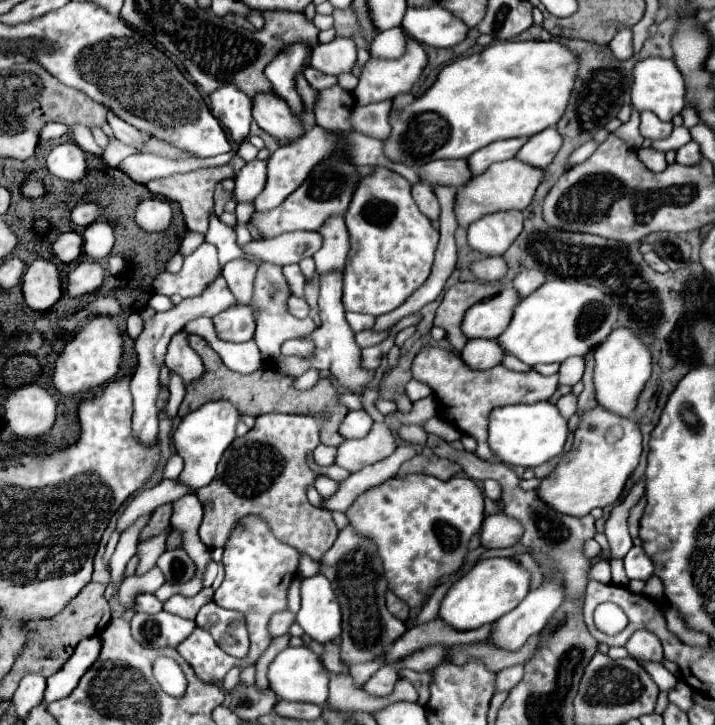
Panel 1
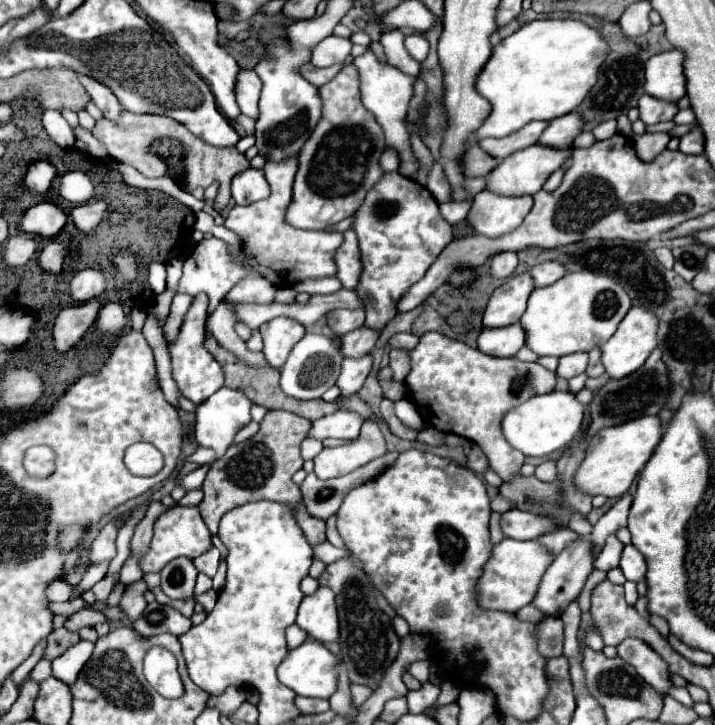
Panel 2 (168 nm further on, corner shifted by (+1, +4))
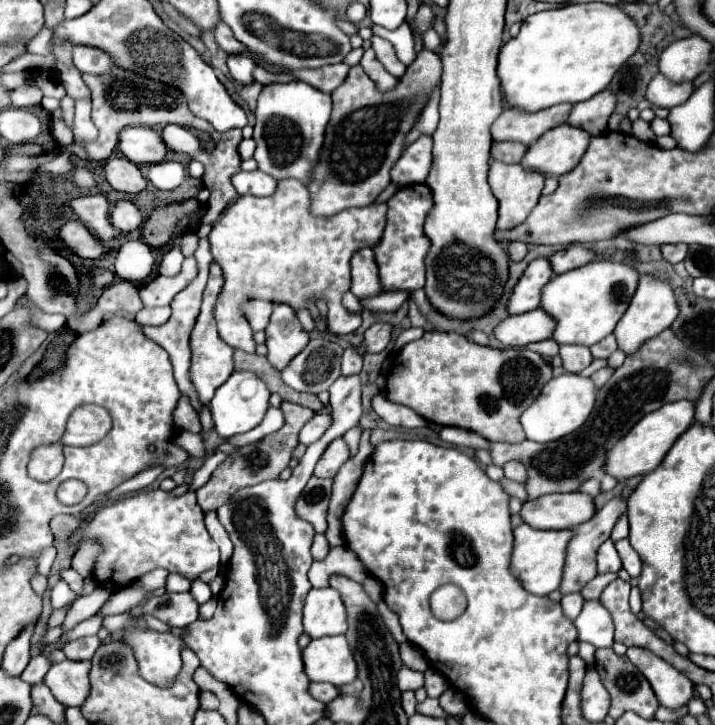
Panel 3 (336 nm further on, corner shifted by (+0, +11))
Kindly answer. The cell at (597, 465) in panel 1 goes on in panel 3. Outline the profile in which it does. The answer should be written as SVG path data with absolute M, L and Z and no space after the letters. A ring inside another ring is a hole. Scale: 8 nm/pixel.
M675 401L675 403L663 405L655 413L645 415L641 421L637 421L633 429L629 429L629 433L625 433L625 437L621 437L621 441L617 441L617 445L613 445L613 449L609 449L603 471L615 477L617 481L627 481L635 475L645 475L653 471L663 461L665 453L671 449L675 439L691 425L691 421L693 421L691 401Z

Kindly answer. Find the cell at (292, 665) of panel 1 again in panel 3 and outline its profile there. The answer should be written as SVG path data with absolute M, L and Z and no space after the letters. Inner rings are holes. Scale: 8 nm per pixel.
M343 635L311 639L303 649L303 665L309 681L343 687L357 677L353 653Z

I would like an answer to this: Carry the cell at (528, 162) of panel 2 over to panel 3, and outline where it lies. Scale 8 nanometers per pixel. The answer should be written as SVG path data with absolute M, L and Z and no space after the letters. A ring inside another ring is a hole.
M557 125L531 143L521 159L525 169L545 175L563 175L571 171L589 145L589 133L571 125Z

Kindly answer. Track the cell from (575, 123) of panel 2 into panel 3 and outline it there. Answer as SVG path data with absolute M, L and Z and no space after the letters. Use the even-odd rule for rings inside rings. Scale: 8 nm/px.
M605 89L595 97L591 97L589 101L573 105L573 109L569 111L567 123L585 129L589 135L601 135L607 131L607 121L613 113L615 101L617 101L615 93Z

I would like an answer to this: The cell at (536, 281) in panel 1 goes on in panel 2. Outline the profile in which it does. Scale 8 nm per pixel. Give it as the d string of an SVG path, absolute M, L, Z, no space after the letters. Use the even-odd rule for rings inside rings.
M548 260L548 262L542 262L542 264L534 266L534 268L530 268L530 272L532 272L532 278L534 278L536 286L550 286L556 280L560 280L568 270L566 270L564 264Z

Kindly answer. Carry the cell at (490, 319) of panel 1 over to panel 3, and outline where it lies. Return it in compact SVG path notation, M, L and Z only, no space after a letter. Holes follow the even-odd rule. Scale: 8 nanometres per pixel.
M547 259L531 261L507 301L507 311L511 315L515 315L515 313L525 313L525 311L537 309L539 299L541 299L541 287L551 277L553 277L553 271L551 271L551 265Z

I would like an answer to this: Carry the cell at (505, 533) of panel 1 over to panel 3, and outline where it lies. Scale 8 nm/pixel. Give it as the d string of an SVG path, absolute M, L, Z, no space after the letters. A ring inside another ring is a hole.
M553 493L545 497L537 497L537 501L525 501L521 507L521 519L533 529L573 529L575 525L593 517L593 497L583 493Z

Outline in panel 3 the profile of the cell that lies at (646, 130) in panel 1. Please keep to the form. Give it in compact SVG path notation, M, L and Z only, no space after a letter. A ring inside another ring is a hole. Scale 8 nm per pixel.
M663 75L653 77L653 81L647 87L647 95L645 99L653 105L653 107L665 107L665 109L673 109L677 105L683 105L693 93L693 85L691 83L671 83L667 81Z

